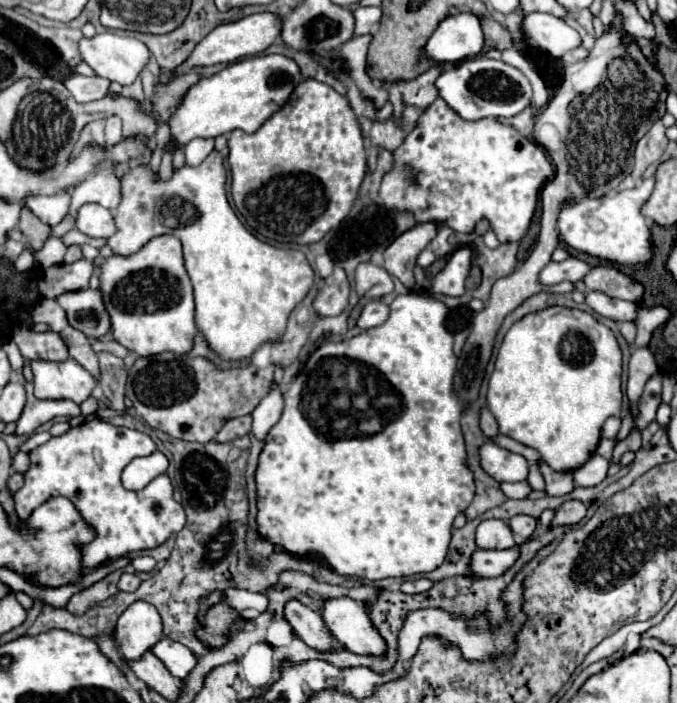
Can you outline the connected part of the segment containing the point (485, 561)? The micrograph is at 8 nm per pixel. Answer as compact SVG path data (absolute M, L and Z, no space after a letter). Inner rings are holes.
M518 548L508 550L476 550L472 554L470 570L474 578L494 578L504 574L518 558Z

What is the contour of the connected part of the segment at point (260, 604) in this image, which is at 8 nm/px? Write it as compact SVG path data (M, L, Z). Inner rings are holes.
M228 588L222 590L224 598L222 602L226 602L232 610L236 612L246 612L246 610L254 610L254 612L264 612L266 610L266 596L258 594L258 592L250 592L250 590L240 590L240 588Z

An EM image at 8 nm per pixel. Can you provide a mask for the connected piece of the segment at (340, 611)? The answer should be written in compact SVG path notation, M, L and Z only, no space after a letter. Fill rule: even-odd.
M348 596L326 598L322 606L322 620L332 636L356 654L384 654L386 642L372 626L364 604Z

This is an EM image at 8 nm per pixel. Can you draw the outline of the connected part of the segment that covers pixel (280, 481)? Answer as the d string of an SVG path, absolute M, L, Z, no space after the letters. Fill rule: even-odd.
M410 292L404 296L396 296L390 304L390 318L376 328L370 328L350 340L338 344L322 344L304 364L304 370L292 380L290 390L284 394L284 414L280 422L268 432L266 446L260 454L258 470L256 470L256 484L258 484L258 530L264 538L268 538L274 546L282 550L306 556L318 554L322 556L328 566L344 576L358 576L368 580L382 580L382 578L406 578L414 574L426 574L436 570L444 558L452 536L452 522L454 518L468 508L474 498L472 486L472 472L466 468L466 448L464 438L460 432L460 416L464 410L464 402L454 392L454 372L456 372L456 354L452 350L452 334L444 326L444 318L448 308L444 302L436 300L434 296ZM336 358L332 370L328 370L332 380L324 380L324 360Z

